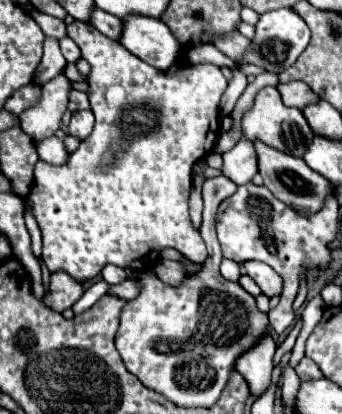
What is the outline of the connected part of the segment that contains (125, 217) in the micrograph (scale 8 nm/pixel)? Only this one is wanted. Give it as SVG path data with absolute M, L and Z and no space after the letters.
M74 20L66 34L82 50L82 58L90 64L88 98L96 124L92 134L80 142L78 150L68 156L62 166L38 162L34 170L34 186L24 198L36 218L44 240L44 264L50 272L68 272L78 282L96 278L106 264L120 268L150 270L164 248L174 248L194 262L206 260L206 244L188 216L188 196L192 188L192 166L214 148L220 130L220 98L228 80L214 64L188 64L184 52L178 70L154 70L140 58L124 52L116 40L106 40L92 24Z

